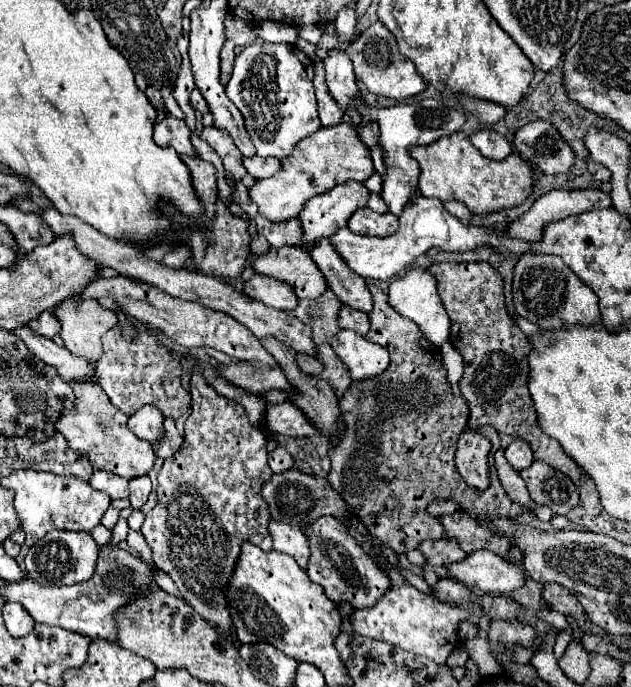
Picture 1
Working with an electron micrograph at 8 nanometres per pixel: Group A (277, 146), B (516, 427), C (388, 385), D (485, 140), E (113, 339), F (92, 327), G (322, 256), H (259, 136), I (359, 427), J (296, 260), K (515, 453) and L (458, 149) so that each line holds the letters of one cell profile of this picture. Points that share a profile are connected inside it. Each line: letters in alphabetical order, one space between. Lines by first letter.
A H
B
C I
D
E
F
G
J
K
L

